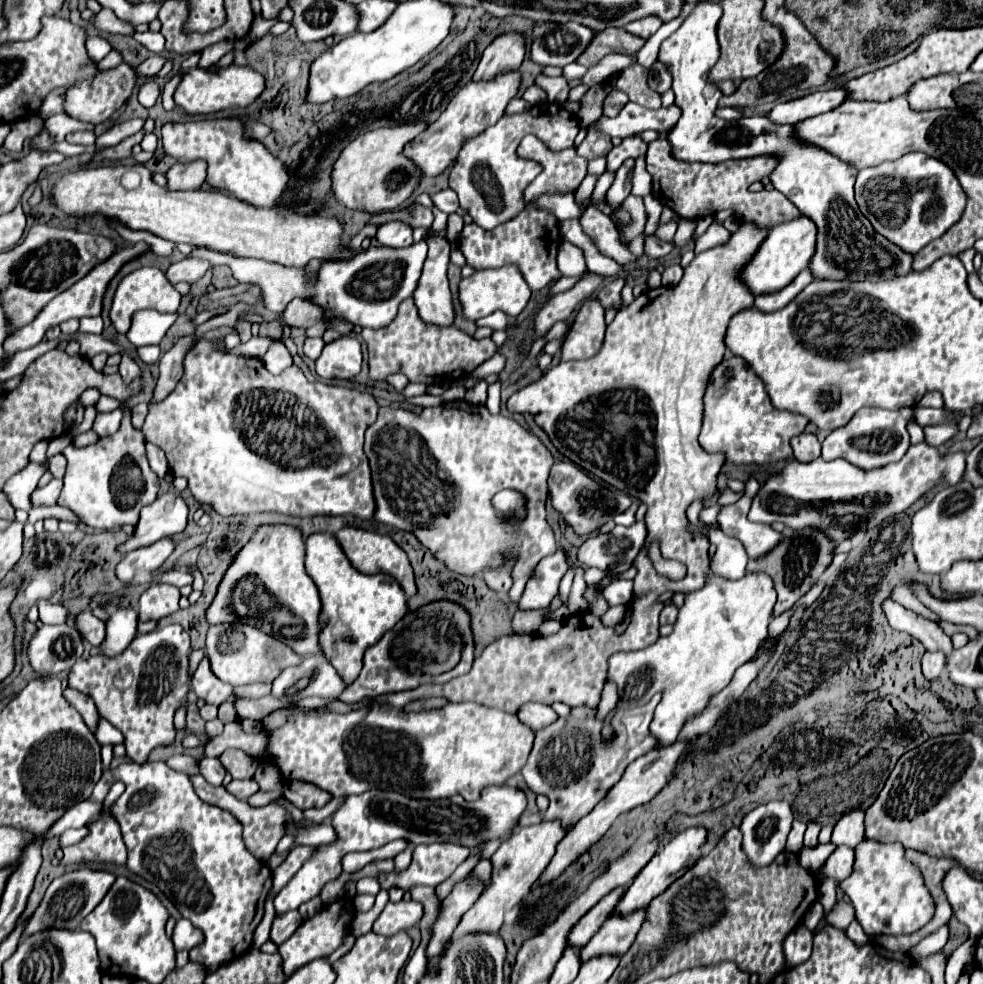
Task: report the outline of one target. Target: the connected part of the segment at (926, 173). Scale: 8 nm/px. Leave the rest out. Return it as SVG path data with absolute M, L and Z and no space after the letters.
M910 152L882 166L860 170L856 178L856 202L878 234L902 250L916 254L960 220L966 194L946 164L924 152Z

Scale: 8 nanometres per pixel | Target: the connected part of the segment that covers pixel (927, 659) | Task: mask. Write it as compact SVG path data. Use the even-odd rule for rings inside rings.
M926 652L922 658L922 672L926 678L936 680L940 678L946 664L946 656L942 652Z

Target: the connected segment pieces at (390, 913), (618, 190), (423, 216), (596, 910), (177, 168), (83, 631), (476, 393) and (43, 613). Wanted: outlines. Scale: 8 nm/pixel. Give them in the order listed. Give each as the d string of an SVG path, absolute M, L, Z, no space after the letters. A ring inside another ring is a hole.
M388 902L384 912L372 926L372 932L382 936L394 936L400 930L410 930L422 920L422 904L420 902Z
M628 158L620 166L620 170L616 172L616 180L614 180L614 184L610 186L610 190L606 194L606 204L610 204L612 210L616 210L626 200L626 196L630 194L632 170L634 170L634 158Z
M410 204L404 210L396 210L396 212L382 212L382 214L374 214L368 220L368 226L380 226L382 222L390 222L390 220L402 220L406 224L410 224L412 228L430 228L434 222L434 214L430 208L424 208L420 204Z
M618 886L616 890L612 890L610 894L606 894L594 908L590 908L578 920L578 924L574 924L574 928L570 930L570 936L568 936L566 944L568 946L574 944L574 948L584 948L590 942L590 938L598 932L598 928L608 920L610 912L614 910L614 906L616 906L616 902L620 900L622 894L624 894L624 888Z
M196 160L196 162L186 162L180 164L176 162L168 172L168 186L170 190L194 190L200 188L206 180L206 162Z
M86 610L76 616L74 624L84 640L88 640L92 646L100 646L100 642L104 640L104 634L106 634L102 620L98 620L96 616L92 616L92 612Z
M478 381L475 386L466 392L464 400L470 405L483 405L487 399L488 382Z
M40 600L38 602L38 610L40 610L40 620L44 624L62 624L66 622L68 618L68 612L64 606L58 606L58 604L50 604L46 600Z

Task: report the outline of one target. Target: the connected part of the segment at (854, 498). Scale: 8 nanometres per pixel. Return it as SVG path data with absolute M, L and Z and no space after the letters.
M926 442L912 444L900 462L872 468L870 472L846 460L824 462L818 458L808 464L792 460L760 488L748 520L762 524L784 522L792 530L818 528L826 532L832 542L842 542L856 530L878 530L886 518L904 512L940 482L956 485L961 481L965 467L966 452L940 454L940 448Z

